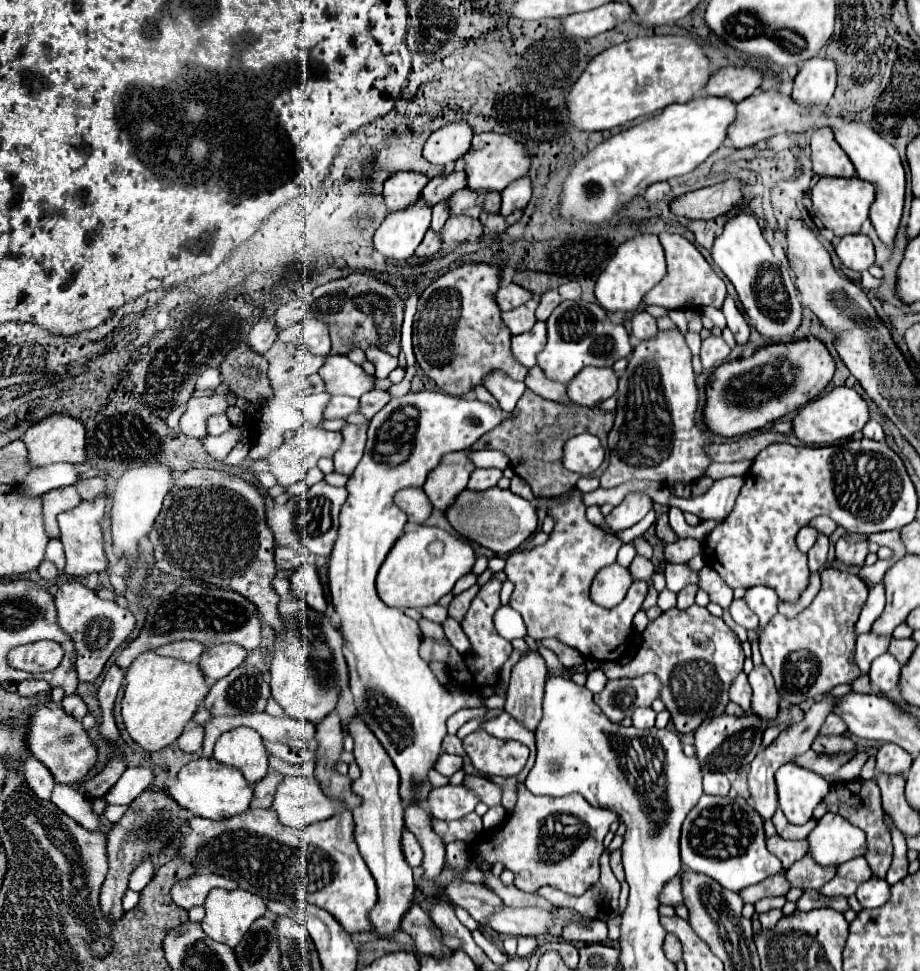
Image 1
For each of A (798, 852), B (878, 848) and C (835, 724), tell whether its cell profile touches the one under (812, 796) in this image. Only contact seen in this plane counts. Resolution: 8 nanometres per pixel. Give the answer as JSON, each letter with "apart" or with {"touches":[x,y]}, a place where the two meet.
{"A":"apart","B":{"touches":[828,791]},"C":"apart"}

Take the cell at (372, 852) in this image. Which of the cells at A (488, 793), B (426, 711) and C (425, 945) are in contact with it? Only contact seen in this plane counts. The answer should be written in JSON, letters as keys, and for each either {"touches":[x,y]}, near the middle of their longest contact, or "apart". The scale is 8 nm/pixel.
{"A":"apart","B":{"touches":[388,757]},"C":{"touches":[407,911]}}

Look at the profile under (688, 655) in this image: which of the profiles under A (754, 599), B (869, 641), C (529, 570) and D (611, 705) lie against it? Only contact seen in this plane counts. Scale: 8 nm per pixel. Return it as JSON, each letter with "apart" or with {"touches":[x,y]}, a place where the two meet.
{"A":"apart","B":"apart","C":{"touches":[609,661]},"D":{"touches":[642,674]}}

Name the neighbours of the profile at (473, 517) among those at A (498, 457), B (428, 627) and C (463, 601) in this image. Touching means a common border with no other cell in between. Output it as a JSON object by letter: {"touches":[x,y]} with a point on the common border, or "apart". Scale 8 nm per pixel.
{"A":"apart","B":"apart","C":"apart"}

